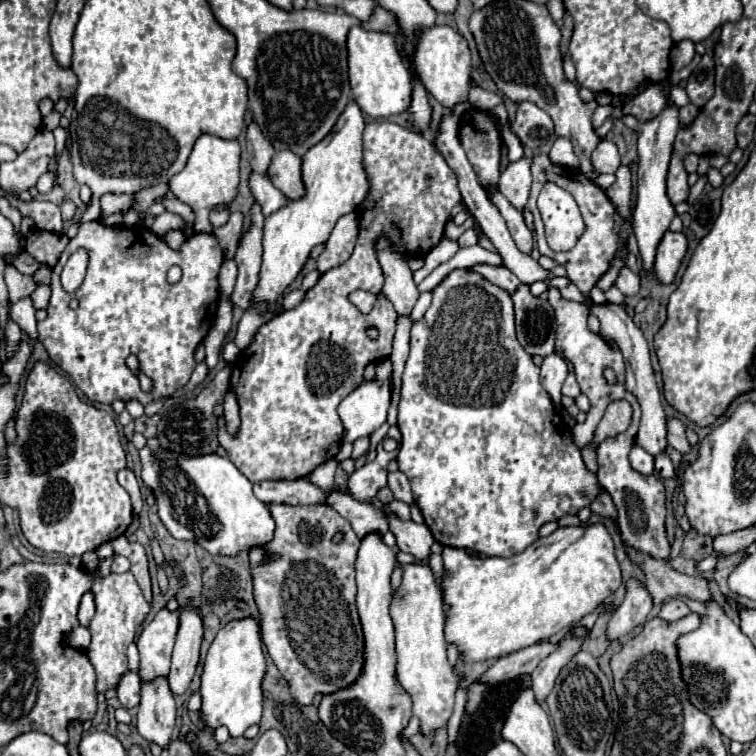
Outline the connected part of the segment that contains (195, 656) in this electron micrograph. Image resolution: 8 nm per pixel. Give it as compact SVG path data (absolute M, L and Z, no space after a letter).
M189 600L185 606L181 606L179 632L173 648L173 664L167 678L173 694L183 694L189 688L199 662L201 638L203 638L201 616L193 606L193 602Z

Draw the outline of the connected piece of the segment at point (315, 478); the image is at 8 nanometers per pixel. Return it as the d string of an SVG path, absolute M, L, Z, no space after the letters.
M327 460L325 464L319 464L313 472L309 472L309 476L305 476L305 480L311 482L311 484L315 484L317 488L323 490L325 496L329 496L329 492L337 490L335 480L333 480L335 468L337 468L337 462L335 460Z

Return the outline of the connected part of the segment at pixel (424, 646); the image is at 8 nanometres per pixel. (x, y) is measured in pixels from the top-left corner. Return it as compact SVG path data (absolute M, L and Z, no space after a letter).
M405 564L401 586L393 592L391 618L395 624L397 644L397 678L401 686L413 698L413 714L421 720L425 734L445 726L453 712L453 698L457 690L457 678L453 666L447 660L447 646L443 638L443 596L437 590L435 576L427 564Z

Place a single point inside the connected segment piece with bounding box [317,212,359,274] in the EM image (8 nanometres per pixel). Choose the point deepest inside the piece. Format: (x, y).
(338, 248)

